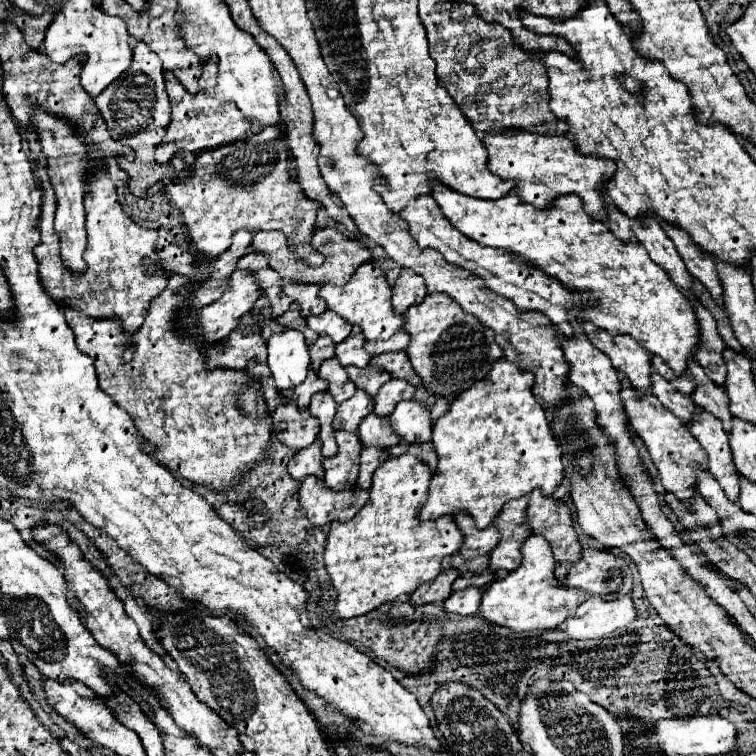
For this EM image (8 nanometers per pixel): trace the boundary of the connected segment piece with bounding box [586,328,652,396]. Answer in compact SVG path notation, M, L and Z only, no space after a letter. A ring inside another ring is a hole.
M600 328L586 332L586 336L598 350L602 350L612 360L614 368L630 380L632 388L638 390L640 396L648 394L648 390L652 388L652 364L648 350L642 344L632 340L632 336L614 336Z

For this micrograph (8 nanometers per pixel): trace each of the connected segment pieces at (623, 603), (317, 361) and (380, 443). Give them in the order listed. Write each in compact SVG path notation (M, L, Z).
M590 596L566 622L564 632L572 640L594 640L626 628L636 620L636 608L630 596L604 600Z
M320 334L320 338L318 338L314 344L310 344L310 356L312 356L312 370L314 370L314 372L318 372L322 360L334 356L334 346L336 346L336 344L334 344L332 338L326 336L326 334Z
M368 414L360 424L360 438L364 446L378 446L378 448L390 448L400 442L400 436L392 432L392 426L388 424L388 416L374 416Z

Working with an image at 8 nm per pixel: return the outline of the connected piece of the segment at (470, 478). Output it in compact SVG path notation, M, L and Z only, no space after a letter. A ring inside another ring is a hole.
M498 360L484 380L462 392L452 402L450 410L434 422L432 444L438 454L438 468L430 480L428 500L420 510L420 520L434 520L442 514L464 510L472 514L476 528L486 528L496 520L506 502L530 494L536 486L548 496L562 484L564 466L560 444L556 444L556 436L552 436L542 404L532 394L532 384L534 376L528 370L522 370L508 360Z

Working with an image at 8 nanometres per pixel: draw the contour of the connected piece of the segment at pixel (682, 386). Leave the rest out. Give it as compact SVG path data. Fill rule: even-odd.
M686 372L686 377L685 374L683 374L682 376L673 379L670 383L675 390L678 390L678 392L685 395L691 395L697 387L697 383L689 372Z

